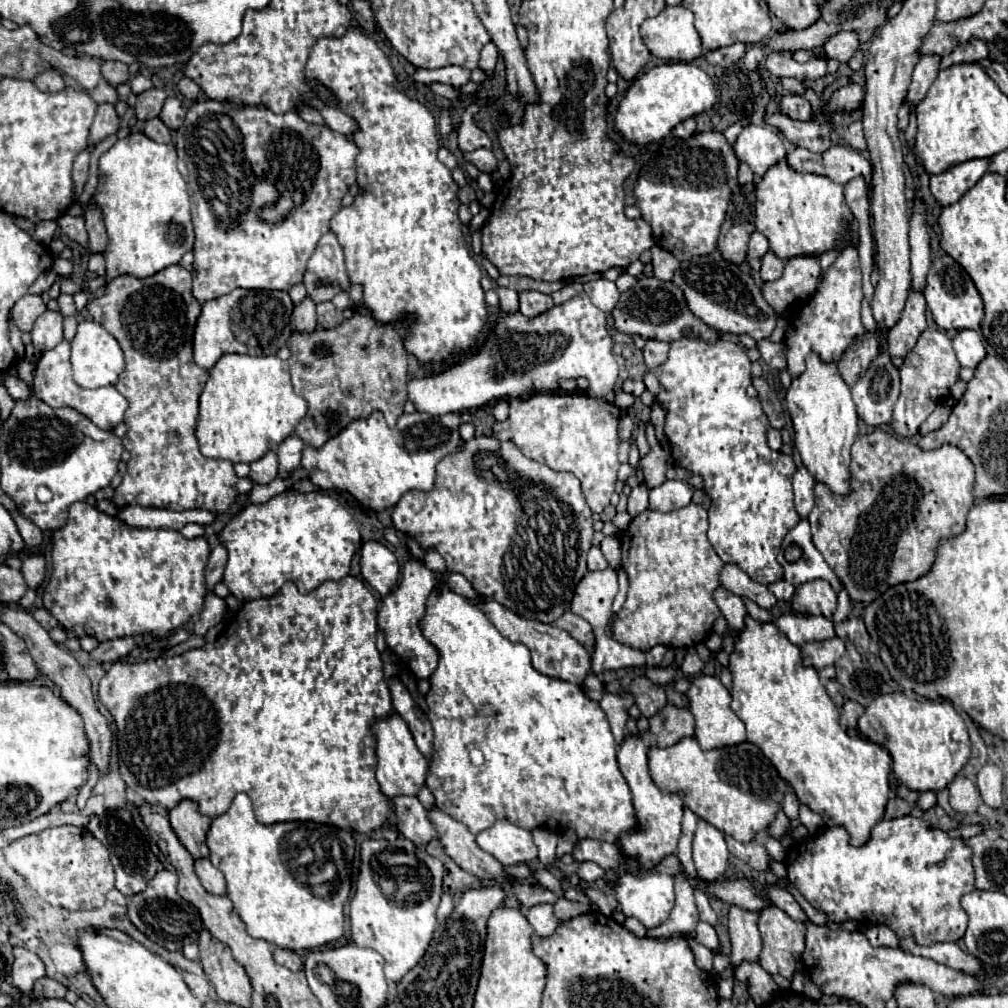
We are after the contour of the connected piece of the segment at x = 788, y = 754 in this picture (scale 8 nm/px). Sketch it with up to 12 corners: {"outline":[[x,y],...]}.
{"outline":[[745,615],[729,707],[853,845],[885,813],[889,751],[841,729],[801,647]]}

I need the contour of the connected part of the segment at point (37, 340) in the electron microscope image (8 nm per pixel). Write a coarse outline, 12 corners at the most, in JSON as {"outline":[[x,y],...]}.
{"outline":[[47,309],[31,331],[41,353],[63,341],[63,315]]}

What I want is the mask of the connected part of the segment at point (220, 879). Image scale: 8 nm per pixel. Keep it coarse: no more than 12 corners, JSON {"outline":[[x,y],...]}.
{"outline":[[205,857],[195,859],[195,873],[205,891],[227,893],[223,873]]}

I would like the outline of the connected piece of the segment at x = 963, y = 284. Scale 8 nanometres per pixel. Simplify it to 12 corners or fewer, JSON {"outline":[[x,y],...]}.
{"outline":[[953,257],[933,261],[925,299],[939,329],[979,329],[983,299]]}

